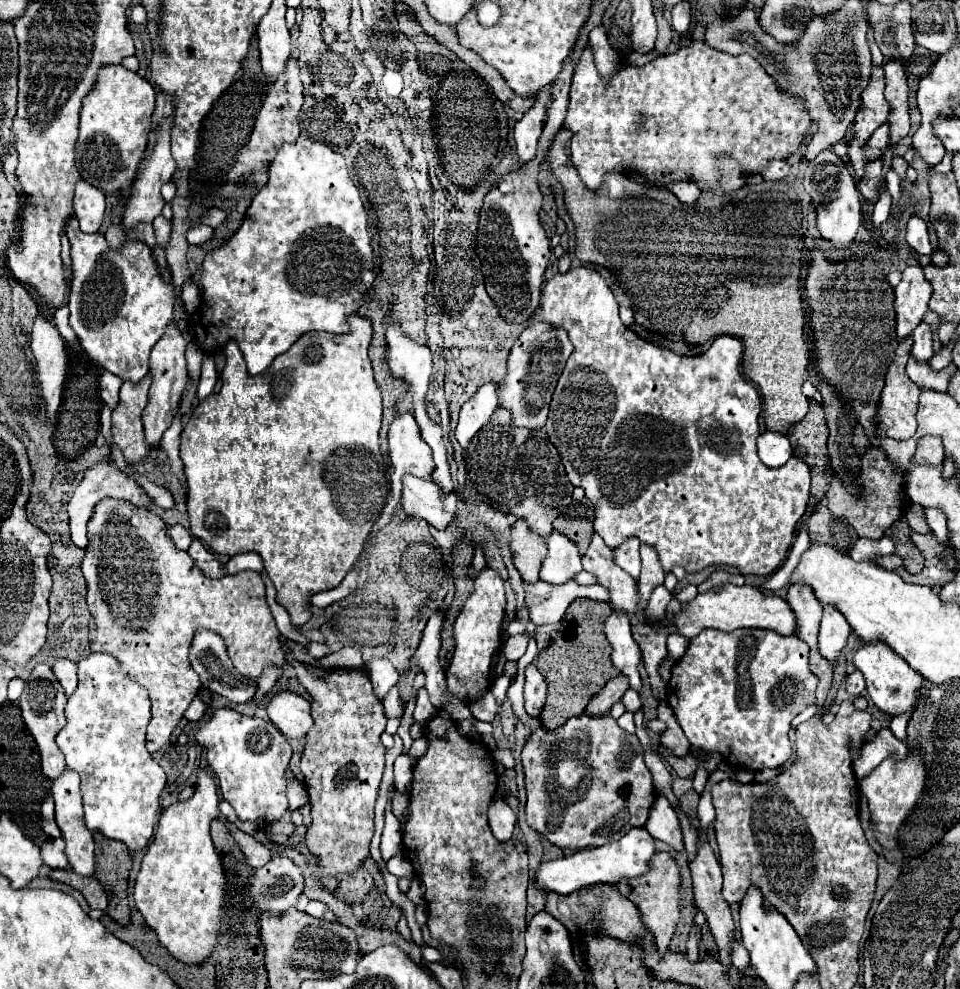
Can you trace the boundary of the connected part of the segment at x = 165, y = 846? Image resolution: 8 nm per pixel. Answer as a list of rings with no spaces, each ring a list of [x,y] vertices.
[[[199,767],[195,795],[163,811],[155,829],[155,839],[135,879],[137,909],[165,949],[187,965],[203,965],[217,949],[223,911],[227,901],[235,895],[235,891],[229,889],[231,883],[223,869],[223,859],[209,835],[209,825],[219,815],[217,803],[215,777],[209,767]]]

